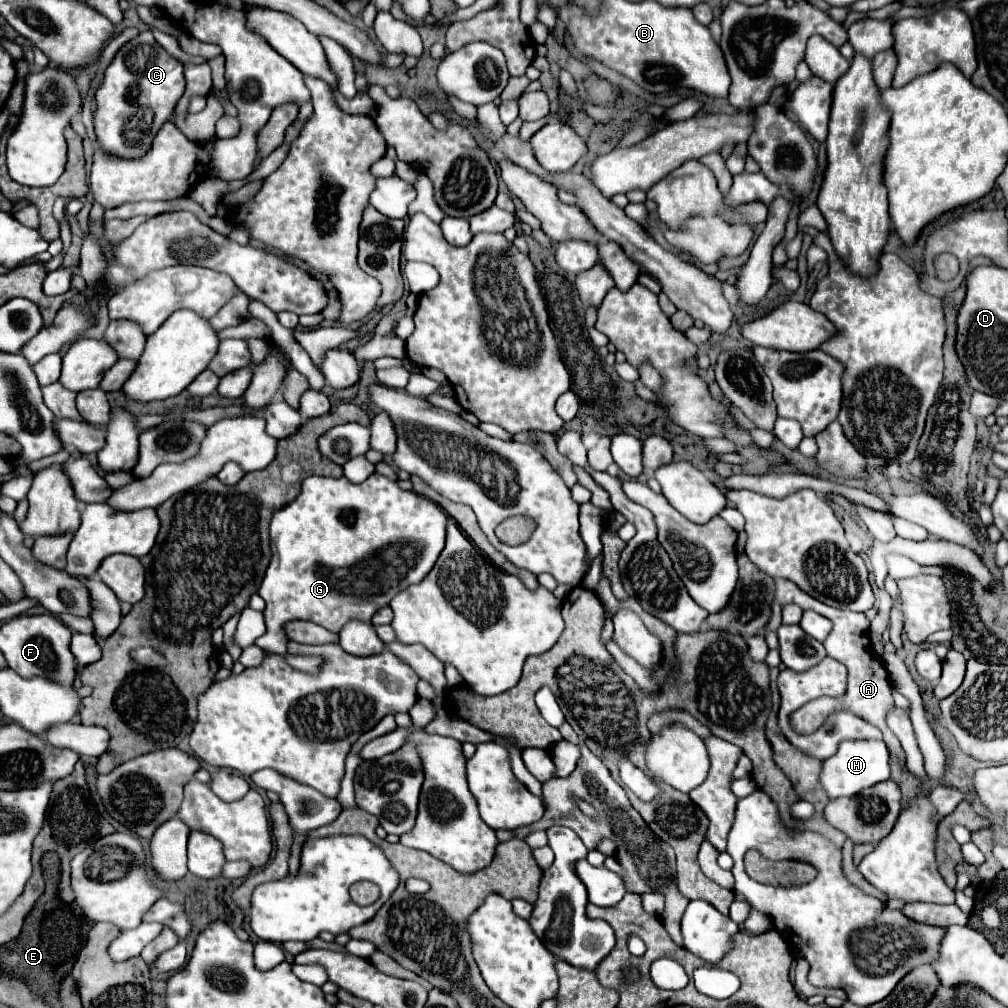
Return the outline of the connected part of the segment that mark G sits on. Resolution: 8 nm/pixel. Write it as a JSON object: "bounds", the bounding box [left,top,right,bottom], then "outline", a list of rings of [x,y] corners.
{"bounds":[256,473,448,673],"outline":[[[372,473],[364,483],[358,483],[358,485],[350,483],[346,477],[340,477],[340,479],[334,479],[334,477],[318,477],[318,475],[306,477],[306,479],[302,481],[302,491],[300,491],[300,495],[298,495],[292,503],[288,503],[286,507],[278,509],[278,511],[272,515],[272,521],[270,521],[270,548],[272,557],[270,559],[270,565],[268,565],[268,569],[266,569],[266,577],[264,577],[264,581],[262,581],[260,589],[258,589],[258,595],[266,601],[264,617],[266,617],[266,627],[268,627],[268,631],[256,641],[256,645],[262,647],[264,651],[282,655],[292,667],[296,667],[296,669],[300,669],[300,671],[318,673],[320,671],[320,665],[322,665],[322,659],[307,659],[308,657],[297,658],[297,656],[290,655],[287,652],[289,639],[285,634],[284,625],[286,625],[288,621],[304,619],[304,621],[314,621],[314,623],[326,627],[326,629],[332,631],[332,633],[338,633],[338,631],[340,631],[348,621],[352,621],[352,619],[364,621],[364,623],[372,623],[372,615],[374,615],[378,609],[386,607],[386,605],[392,601],[392,597],[394,597],[396,593],[400,593],[400,591],[406,589],[408,585],[420,583],[420,581],[430,573],[430,569],[434,567],[438,555],[440,555],[442,549],[444,549],[446,521],[448,521],[448,517],[446,517],[446,513],[444,513],[444,509],[442,509],[440,505],[436,505],[436,503],[430,501],[428,497],[422,497],[422,495],[418,495],[418,493],[414,493],[414,491],[404,491],[404,489],[400,489],[396,481],[392,481],[392,479],[388,479],[388,477],[380,475],[380,473]]]}

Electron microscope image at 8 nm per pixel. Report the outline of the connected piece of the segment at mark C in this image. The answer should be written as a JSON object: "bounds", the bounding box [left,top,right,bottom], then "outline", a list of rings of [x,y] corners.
{"bounds":[94,31,182,159],"outline":[[[142,31],[136,39],[120,47],[110,67],[106,67],[102,85],[96,91],[98,109],[94,121],[100,147],[110,155],[126,159],[142,157],[150,149],[150,143],[162,123],[170,121],[182,95],[182,63],[164,51],[164,47],[154,39],[152,31]]]}

